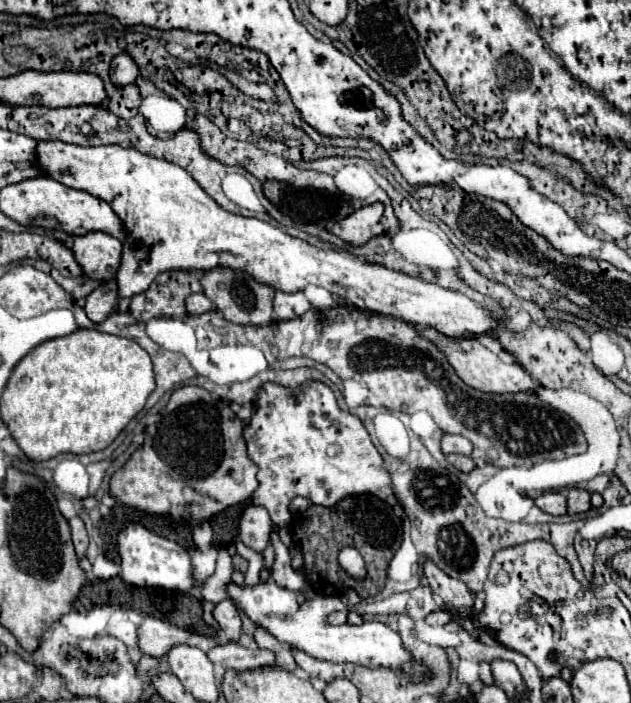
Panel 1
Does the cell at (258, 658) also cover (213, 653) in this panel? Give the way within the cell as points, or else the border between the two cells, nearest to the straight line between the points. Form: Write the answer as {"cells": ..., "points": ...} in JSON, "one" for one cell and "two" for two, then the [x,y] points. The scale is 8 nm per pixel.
{"cells":"one","points":[[247,655]]}

